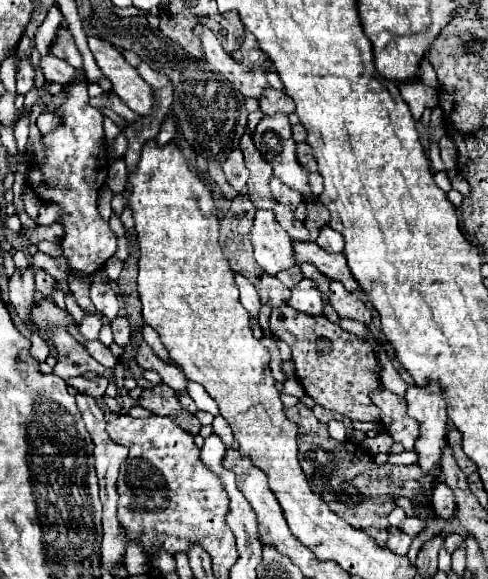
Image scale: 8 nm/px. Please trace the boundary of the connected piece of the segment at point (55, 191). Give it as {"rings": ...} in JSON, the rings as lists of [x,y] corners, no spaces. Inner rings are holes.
{"rings":[[[60,26],[56,30],[56,36],[50,46],[50,54],[68,62],[74,70],[80,70],[80,82],[72,82],[72,86],[66,86],[68,98],[64,100],[62,106],[54,110],[54,114],[60,118],[60,124],[52,132],[42,136],[46,158],[44,162],[34,162],[28,166],[26,180],[42,202],[56,202],[62,210],[60,224],[64,228],[64,236],[60,240],[60,248],[64,252],[62,256],[66,258],[70,270],[92,276],[116,252],[116,234],[100,218],[98,206],[96,206],[98,188],[106,180],[106,162],[108,162],[106,146],[104,146],[104,130],[102,130],[104,116],[88,102],[90,96],[88,96],[86,70],[68,26]]]}

